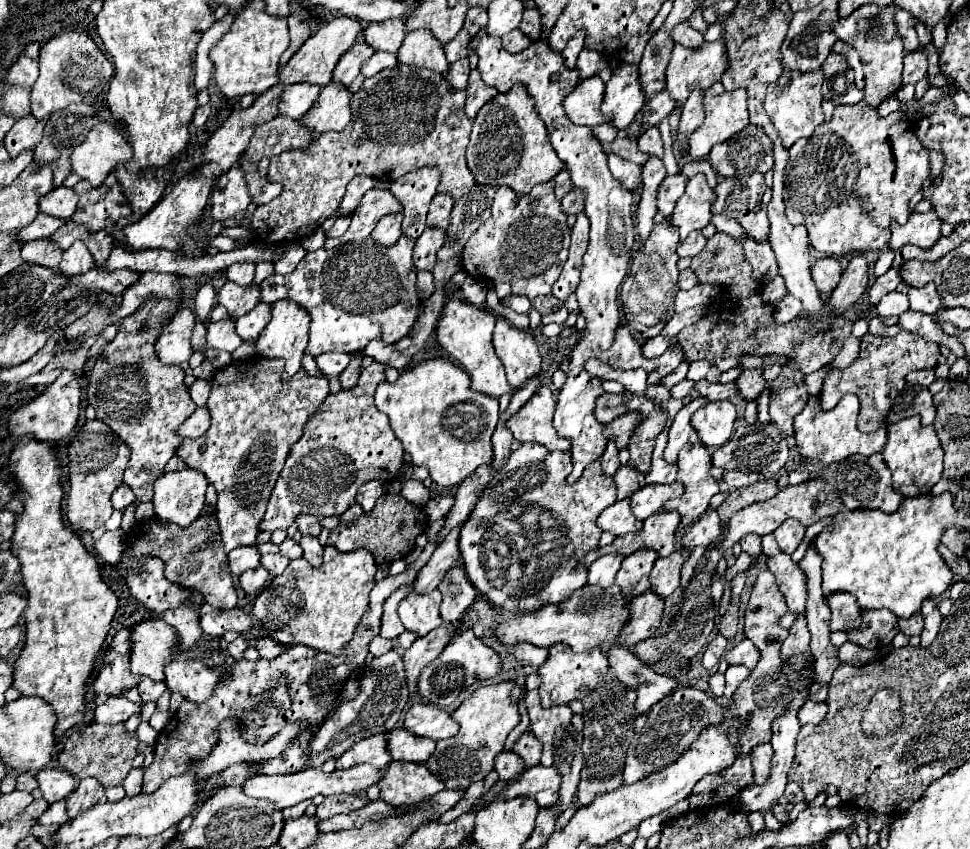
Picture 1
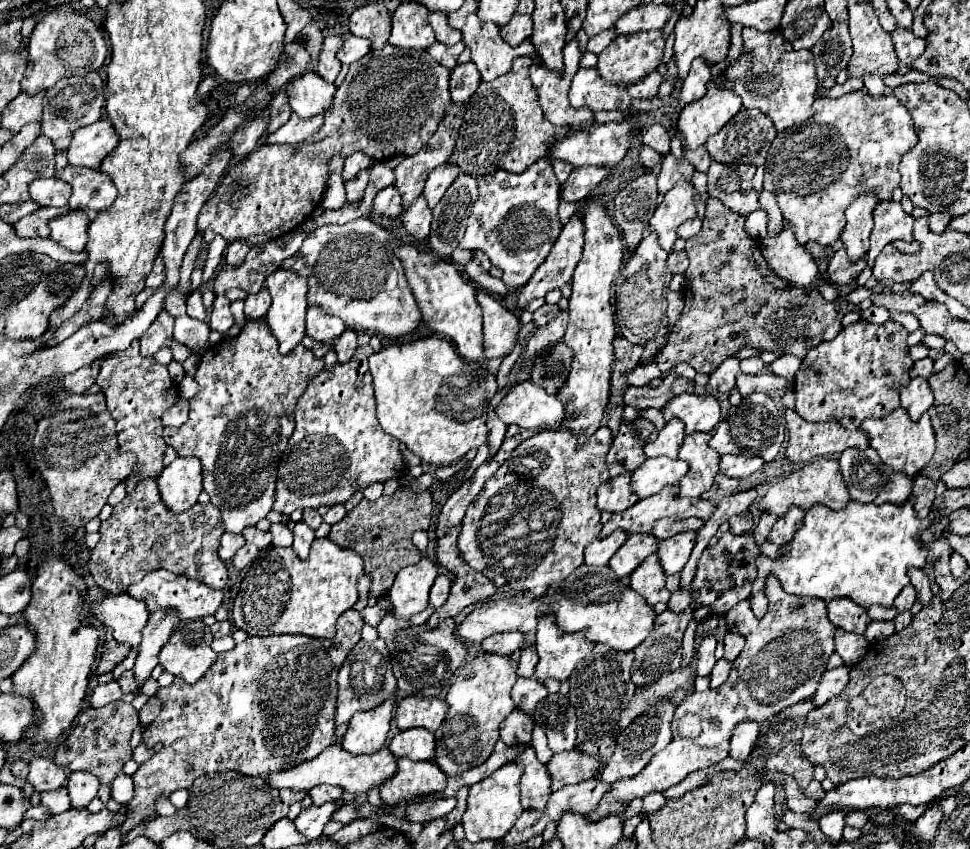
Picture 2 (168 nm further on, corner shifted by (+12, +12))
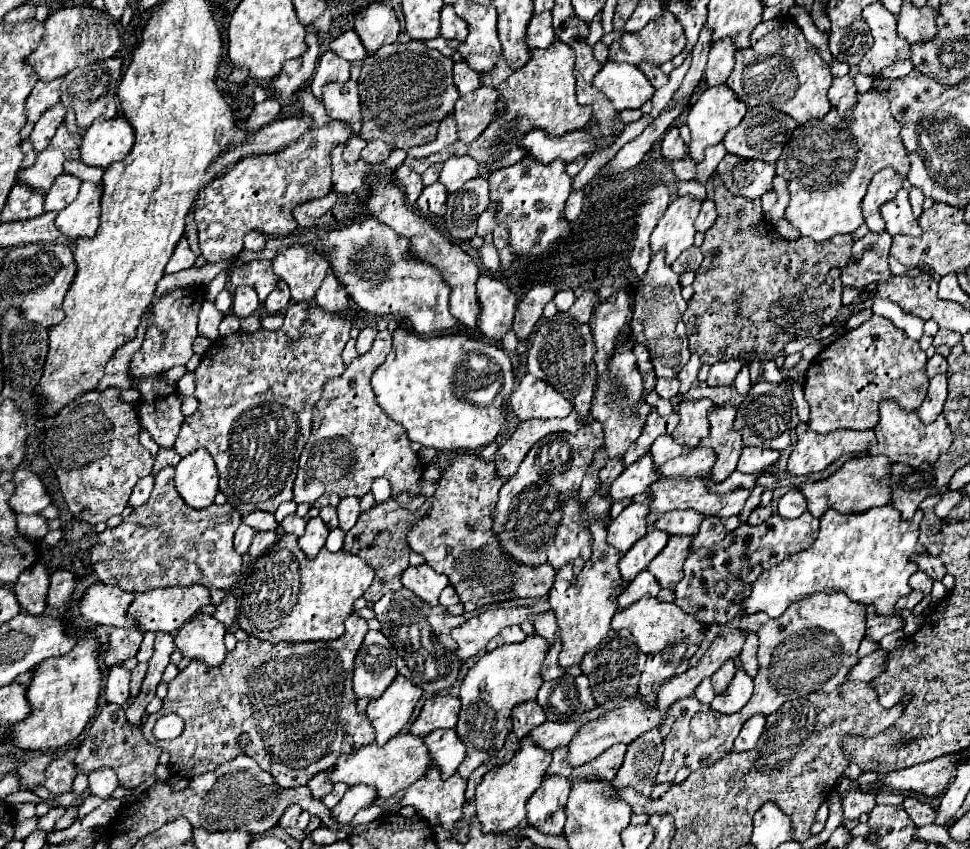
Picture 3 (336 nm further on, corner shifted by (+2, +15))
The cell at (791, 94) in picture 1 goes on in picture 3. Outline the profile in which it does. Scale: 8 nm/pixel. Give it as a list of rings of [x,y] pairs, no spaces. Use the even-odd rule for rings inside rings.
[[[773,18],[757,24],[751,34],[751,46],[735,52],[735,68],[727,78],[727,86],[747,104],[771,104],[773,108],[793,116],[799,124],[821,118],[831,110],[827,90],[831,72],[817,50],[805,40],[801,28],[791,18]]]

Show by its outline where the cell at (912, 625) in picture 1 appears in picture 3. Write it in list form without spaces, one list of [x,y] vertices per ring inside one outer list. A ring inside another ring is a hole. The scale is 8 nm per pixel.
[[[917,570],[917,572],[909,578],[909,584],[911,584],[913,590],[919,590],[919,592],[923,592],[923,594],[927,596],[927,594],[931,592],[931,584],[933,584],[933,580],[931,580],[925,572]]]

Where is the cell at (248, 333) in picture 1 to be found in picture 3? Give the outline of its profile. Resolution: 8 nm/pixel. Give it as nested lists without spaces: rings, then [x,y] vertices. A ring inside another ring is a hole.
[[[279,280],[277,288],[265,300],[265,310],[271,312],[271,314],[281,312],[283,308],[287,308],[287,304],[289,304],[289,288],[287,288],[287,284],[283,280]]]

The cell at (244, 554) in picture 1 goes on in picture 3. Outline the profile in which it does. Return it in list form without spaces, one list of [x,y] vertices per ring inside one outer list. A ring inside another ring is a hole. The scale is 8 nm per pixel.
[[[241,524],[237,528],[237,532],[235,532],[235,552],[237,554],[245,554],[249,544],[251,544],[251,540],[253,540],[253,536],[255,536],[255,530],[249,528],[247,524]]]

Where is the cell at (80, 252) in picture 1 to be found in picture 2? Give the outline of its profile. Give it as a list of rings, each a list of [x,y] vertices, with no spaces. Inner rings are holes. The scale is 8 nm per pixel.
[[[69,209],[67,215],[51,219],[49,229],[53,241],[63,243],[71,251],[83,251],[89,241],[89,215],[83,209]]]

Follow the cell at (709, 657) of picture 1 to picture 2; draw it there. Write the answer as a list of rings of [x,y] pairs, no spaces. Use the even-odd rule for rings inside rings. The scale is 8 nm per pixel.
[[[703,637],[701,643],[699,643],[699,649],[697,649],[697,675],[699,677],[707,677],[713,669],[713,665],[717,663],[715,659],[715,637]]]

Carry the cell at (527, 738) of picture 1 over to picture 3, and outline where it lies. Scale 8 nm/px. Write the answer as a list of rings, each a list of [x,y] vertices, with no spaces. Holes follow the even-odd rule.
[[[529,700],[529,702],[517,704],[517,708],[513,708],[511,722],[513,722],[515,736],[525,738],[529,734],[529,730],[533,730],[535,726],[545,722],[545,712],[535,700]]]

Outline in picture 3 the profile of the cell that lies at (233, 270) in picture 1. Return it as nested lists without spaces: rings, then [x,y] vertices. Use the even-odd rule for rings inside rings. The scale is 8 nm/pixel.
[[[247,232],[245,234],[245,250],[251,250],[251,252],[259,252],[259,250],[263,250],[265,248],[265,234],[261,234],[261,232]]]

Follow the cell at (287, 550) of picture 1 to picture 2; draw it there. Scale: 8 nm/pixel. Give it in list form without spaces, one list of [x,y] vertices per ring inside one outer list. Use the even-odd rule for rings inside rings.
[[[285,523],[271,525],[271,533],[273,533],[273,545],[275,547],[291,547],[293,533],[291,533],[291,529]]]

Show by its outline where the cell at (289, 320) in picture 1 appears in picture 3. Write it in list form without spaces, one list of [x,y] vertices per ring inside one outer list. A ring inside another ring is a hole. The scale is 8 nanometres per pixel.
[[[313,246],[281,248],[273,260],[273,272],[289,286],[291,302],[311,304],[321,280],[327,276],[329,262]]]

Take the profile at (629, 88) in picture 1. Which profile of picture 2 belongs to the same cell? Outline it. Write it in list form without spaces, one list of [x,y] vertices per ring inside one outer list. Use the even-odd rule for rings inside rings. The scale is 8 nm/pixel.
[[[645,31],[645,33],[631,33],[631,35],[619,35],[601,55],[597,63],[597,71],[605,81],[615,81],[615,83],[625,83],[631,85],[643,75],[649,75],[651,71],[657,69],[657,65],[663,59],[663,49],[665,49],[665,39],[661,31]]]

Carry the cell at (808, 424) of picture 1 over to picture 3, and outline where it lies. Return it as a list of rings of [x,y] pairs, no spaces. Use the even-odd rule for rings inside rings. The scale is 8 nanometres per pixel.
[[[801,422],[797,426],[797,444],[789,456],[787,470],[795,476],[821,472],[823,468],[827,468],[831,462],[835,462],[843,454],[865,454],[871,444],[875,444],[873,430],[861,430],[861,432],[857,432],[857,430],[833,430],[833,432],[817,434],[805,422]]]

